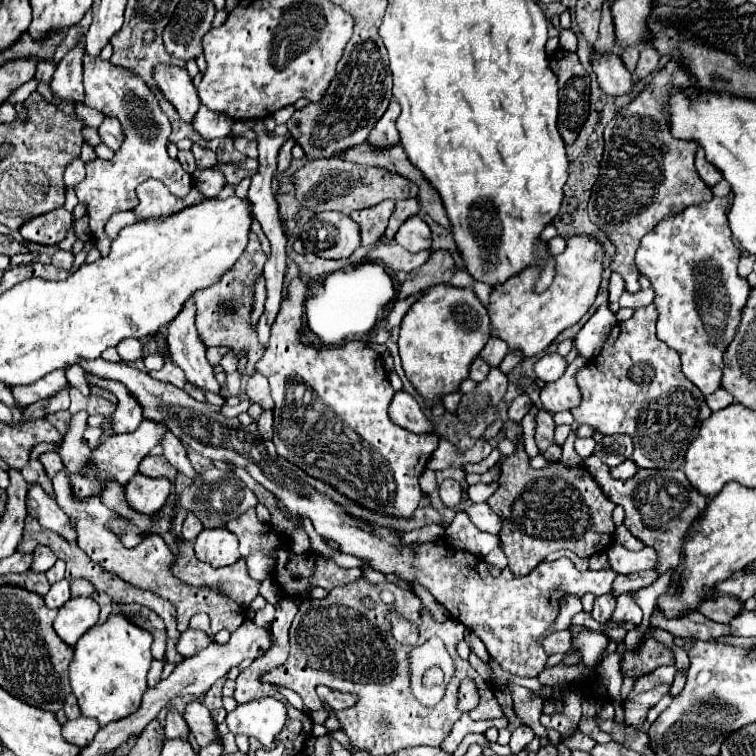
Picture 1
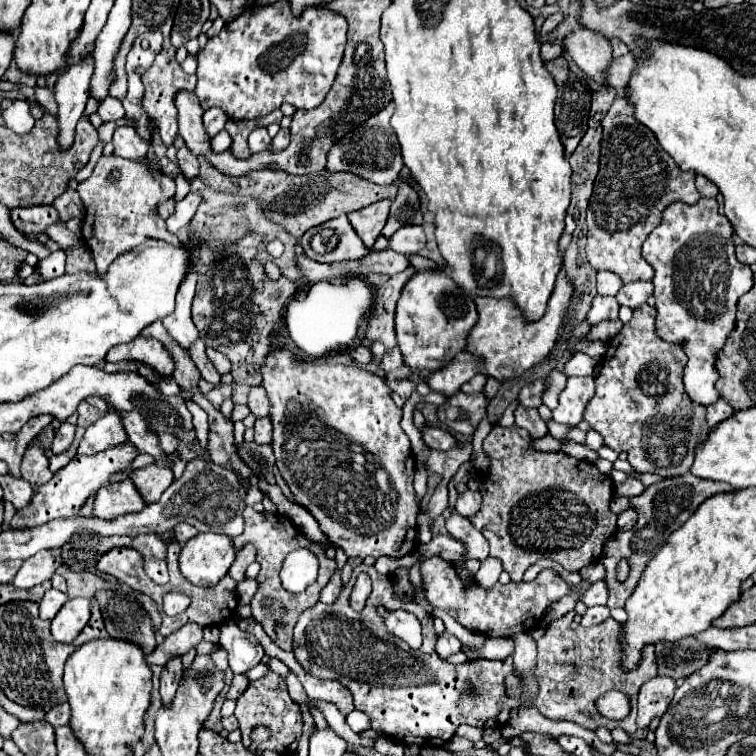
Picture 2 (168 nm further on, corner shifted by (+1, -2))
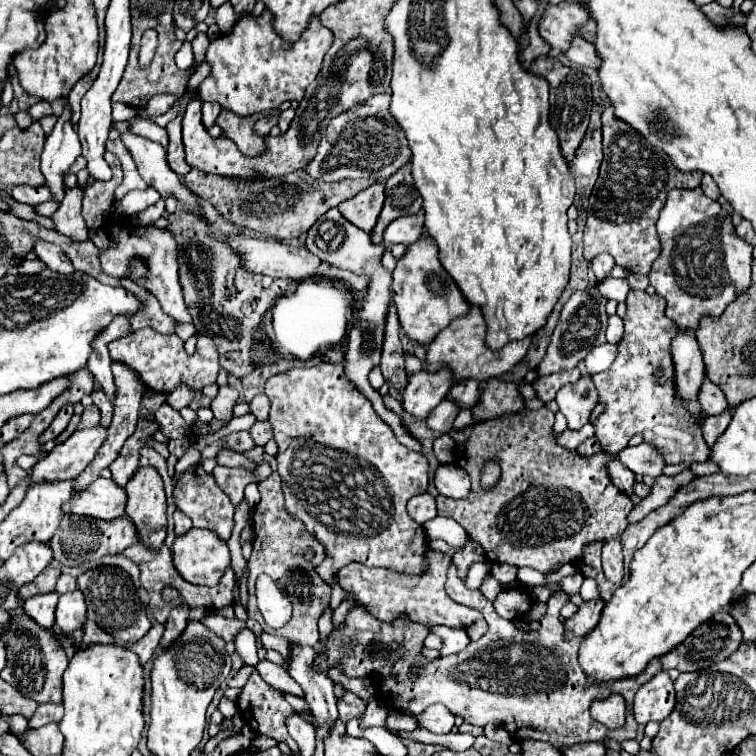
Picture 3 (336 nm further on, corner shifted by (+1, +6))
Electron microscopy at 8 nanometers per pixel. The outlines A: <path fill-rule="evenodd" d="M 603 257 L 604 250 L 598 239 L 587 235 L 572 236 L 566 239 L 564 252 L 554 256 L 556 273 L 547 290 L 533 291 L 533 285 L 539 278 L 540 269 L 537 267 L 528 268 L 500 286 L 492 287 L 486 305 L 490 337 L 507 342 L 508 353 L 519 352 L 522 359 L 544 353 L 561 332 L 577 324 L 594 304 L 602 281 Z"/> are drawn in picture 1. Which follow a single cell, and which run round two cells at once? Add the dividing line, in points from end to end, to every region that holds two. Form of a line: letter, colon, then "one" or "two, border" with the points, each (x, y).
A: one

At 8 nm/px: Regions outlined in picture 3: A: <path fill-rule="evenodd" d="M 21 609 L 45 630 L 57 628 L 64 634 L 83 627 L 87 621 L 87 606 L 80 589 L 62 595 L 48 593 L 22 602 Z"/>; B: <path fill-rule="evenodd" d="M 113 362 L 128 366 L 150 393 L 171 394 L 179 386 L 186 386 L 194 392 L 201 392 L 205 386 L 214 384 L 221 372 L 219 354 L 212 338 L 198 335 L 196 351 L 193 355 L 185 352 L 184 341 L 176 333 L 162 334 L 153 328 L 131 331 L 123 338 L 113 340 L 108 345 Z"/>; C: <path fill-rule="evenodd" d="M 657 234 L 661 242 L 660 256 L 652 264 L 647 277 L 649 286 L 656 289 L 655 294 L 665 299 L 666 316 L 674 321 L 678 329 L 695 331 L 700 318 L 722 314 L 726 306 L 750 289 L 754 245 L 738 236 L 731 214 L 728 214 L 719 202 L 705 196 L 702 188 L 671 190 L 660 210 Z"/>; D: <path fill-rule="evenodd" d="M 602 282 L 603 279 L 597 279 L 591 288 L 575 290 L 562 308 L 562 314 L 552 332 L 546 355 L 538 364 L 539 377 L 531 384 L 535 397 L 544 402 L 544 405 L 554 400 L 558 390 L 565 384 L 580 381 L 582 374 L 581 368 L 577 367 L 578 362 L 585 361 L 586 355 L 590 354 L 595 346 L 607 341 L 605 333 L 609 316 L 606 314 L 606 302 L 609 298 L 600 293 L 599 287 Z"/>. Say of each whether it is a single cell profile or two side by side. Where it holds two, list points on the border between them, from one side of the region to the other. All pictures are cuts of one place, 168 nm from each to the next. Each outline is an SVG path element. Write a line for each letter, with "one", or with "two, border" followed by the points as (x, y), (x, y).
A: two, border (59, 595), (54, 608), (55, 627)
B: one
C: one
D: two, border (576, 367), (555, 371), (539, 377)

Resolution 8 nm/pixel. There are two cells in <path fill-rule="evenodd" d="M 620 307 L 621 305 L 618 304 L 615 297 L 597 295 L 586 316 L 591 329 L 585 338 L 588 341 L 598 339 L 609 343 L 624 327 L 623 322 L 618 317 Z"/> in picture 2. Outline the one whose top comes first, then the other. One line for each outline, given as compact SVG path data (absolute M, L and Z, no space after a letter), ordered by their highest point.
M597 295L592 301L586 320L591 327L604 320L616 320L619 318L618 309L620 307L615 297Z
M616 318L616 320L604 320L604 322L600 322L596 326L592 326L585 338L588 341L598 339L609 343L623 327L624 324L619 318Z

